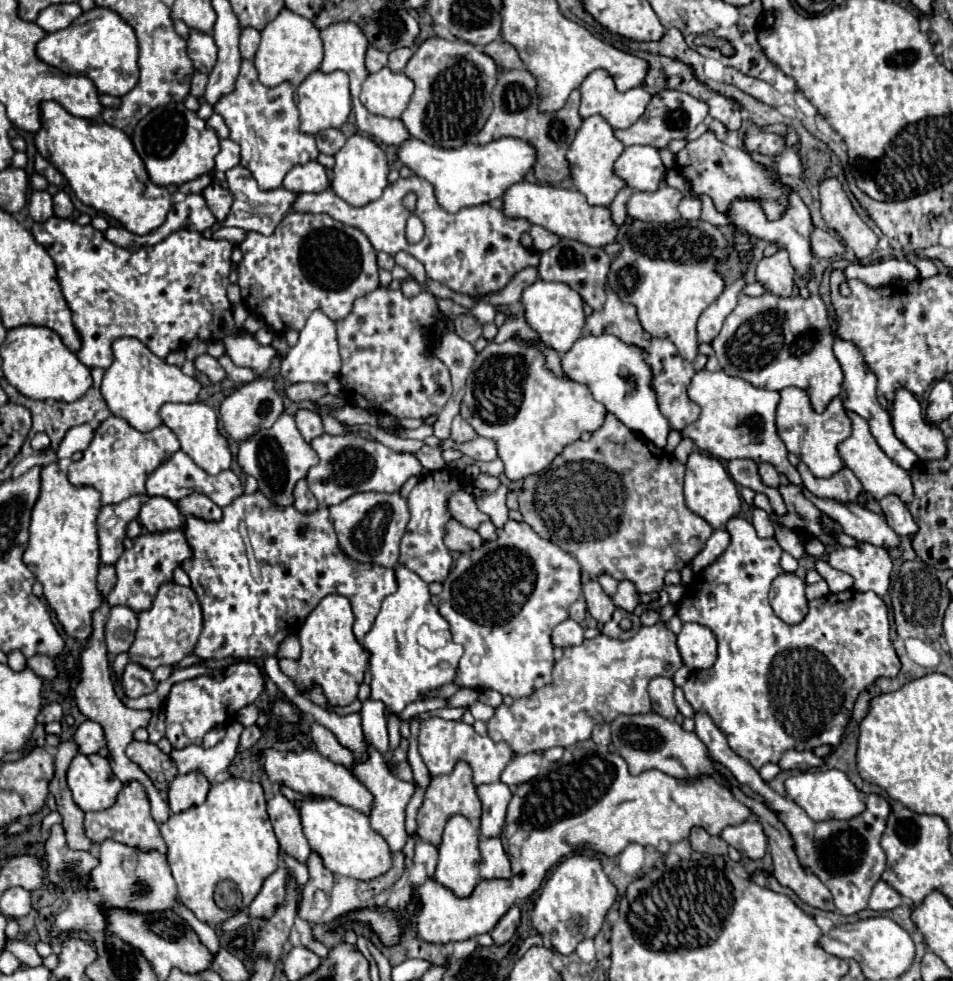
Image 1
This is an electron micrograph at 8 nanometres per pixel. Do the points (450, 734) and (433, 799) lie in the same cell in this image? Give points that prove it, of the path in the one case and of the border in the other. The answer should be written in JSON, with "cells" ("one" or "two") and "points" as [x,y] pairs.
{"cells":"two","points":[[431,777],[449,774],[454,769],[456,762],[459,762],[460,760],[465,760],[472,769],[473,783],[477,787]]}

